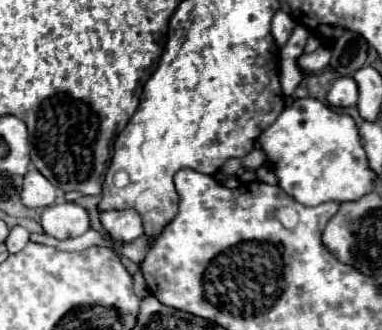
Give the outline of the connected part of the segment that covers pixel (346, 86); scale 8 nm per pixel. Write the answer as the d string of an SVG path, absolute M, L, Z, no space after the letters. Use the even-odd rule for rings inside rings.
M345 76L331 84L327 100L335 108L351 108L357 104L357 84L353 78Z

